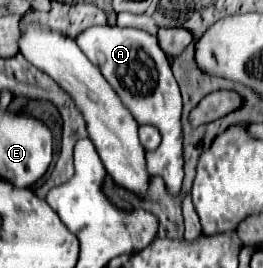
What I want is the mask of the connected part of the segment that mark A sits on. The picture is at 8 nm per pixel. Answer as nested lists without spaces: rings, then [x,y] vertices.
[[[91,26],[75,36],[77,46],[85,56],[101,70],[105,80],[113,86],[125,108],[133,114],[139,124],[155,126],[163,142],[155,151],[146,153],[149,176],[161,176],[169,194],[179,192],[183,184],[183,134],[181,134],[181,94],[179,86],[171,74],[169,60],[159,48],[157,38],[149,32],[137,28],[119,28],[119,26]]]

